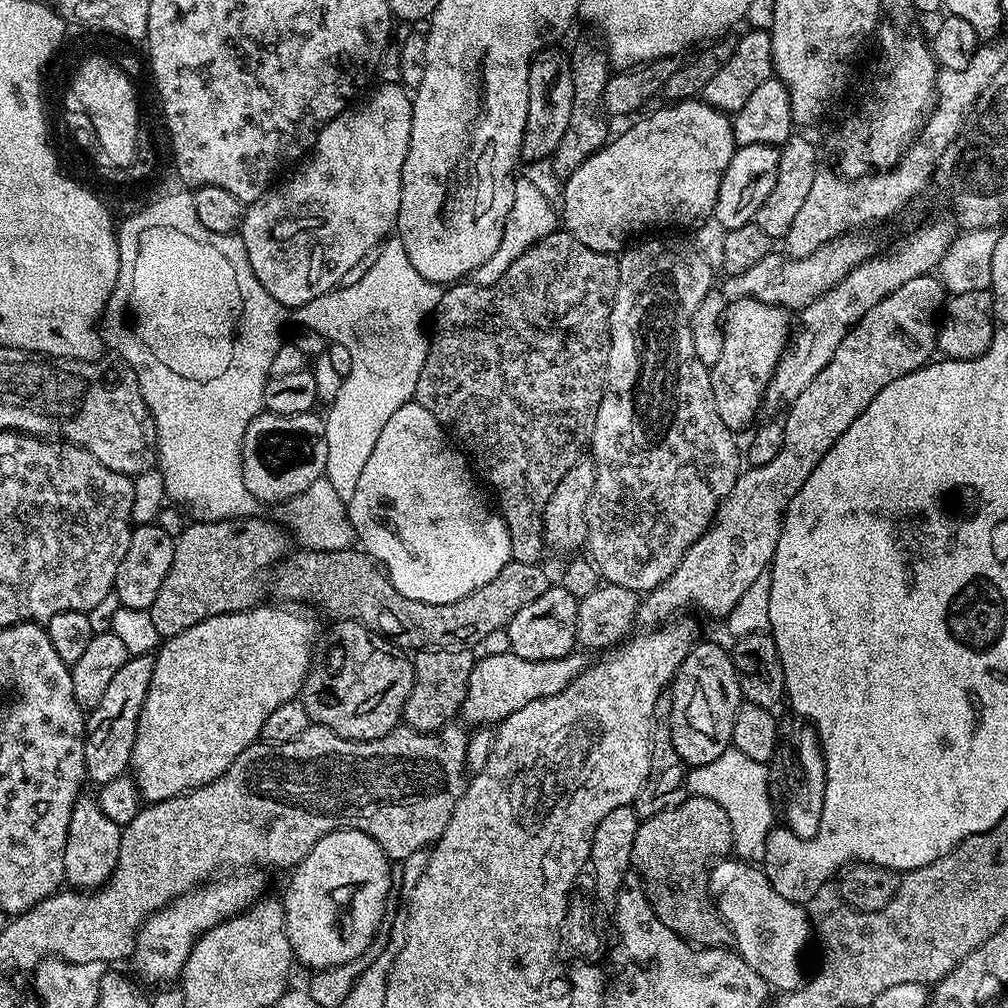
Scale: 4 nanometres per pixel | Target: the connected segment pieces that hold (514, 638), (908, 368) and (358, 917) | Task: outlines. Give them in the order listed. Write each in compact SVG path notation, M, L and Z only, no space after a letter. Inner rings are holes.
M550 586L546 594L534 598L530 606L522 606L514 618L510 618L507 634L510 638L510 651L518 658L527 660L553 660L573 655L577 647L576 619L578 618L578 601L574 594L565 588Z
M935 275L910 278L906 286L898 286L898 290L882 298L882 302L878 302L878 306L874 306L870 314L866 314L848 331L846 338L842 338L838 350L834 350L834 358L826 362L826 366L816 375L814 382L810 382L810 386L806 386L806 390L802 390L802 394L798 394L798 398L794 398L794 402L788 405L788 417L783 417L782 420L782 450L778 450L778 455L772 461L766 462L766 466L748 466L741 471L730 494L726 494L726 498L720 503L720 509L716 511L712 525L700 535L698 542L694 542L694 546L690 546L690 550L686 550L674 574L670 574L666 582L659 584L639 601L636 618L641 625L644 623L645 629L651 630L663 625L673 619L674 614L679 613L676 612L679 608L684 608L687 604L701 604L708 616L728 617L730 610L738 606L742 594L746 594L751 584L769 571L774 550L778 546L784 511L790 506L794 494L802 490L806 478L814 474L814 466L822 462L826 450L830 450L830 446L834 446L834 442L842 438L850 422L854 422L854 418L858 418L858 414L862 414L862 410L866 410L866 406L874 402L878 393L890 386L890 382L918 370L933 359L938 348L938 313L945 303L944 285Z
M339 828L323 836L306 854L306 858L295 865L284 901L286 934L292 947L292 955L309 970L336 968L358 957L371 944L383 916L383 906L391 886L390 861L374 838L353 828Z

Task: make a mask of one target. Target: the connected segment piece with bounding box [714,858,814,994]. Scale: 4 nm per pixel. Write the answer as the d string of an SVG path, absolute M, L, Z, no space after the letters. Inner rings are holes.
M728 858L717 864L714 872L717 877L720 875L720 885L714 888L714 903L730 930L735 952L750 970L758 973L775 991L777 988L780 994L799 988L802 983L800 959L808 948L808 939L814 936L805 909L778 894L778 890L770 886L763 867L755 863Z

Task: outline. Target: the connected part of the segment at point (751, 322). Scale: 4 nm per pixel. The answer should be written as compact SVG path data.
M742 298L741 300L733 300L727 305L724 314L724 341L722 342L722 354L718 358L718 362L710 370L712 373L712 389L714 390L714 406L718 406L718 418L722 418L722 422L726 422L726 426L733 430L744 428L756 416L756 411L761 411L764 403L764 391L770 382L770 378L774 374L777 362L780 357L784 355L786 349L790 344L790 336L788 340L788 316L790 316L789 309L780 308L777 304L763 304L760 300L754 298Z

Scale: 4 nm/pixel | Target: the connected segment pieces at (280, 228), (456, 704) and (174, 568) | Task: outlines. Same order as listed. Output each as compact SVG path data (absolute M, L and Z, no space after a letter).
M381 83L379 87L380 89L377 92L369 91L359 102L345 108L342 114L335 116L318 133L316 143L312 145L306 159L295 169L297 172L289 180L282 181L283 179L281 179L279 183L269 187L267 192L261 194L253 204L247 205L244 221L240 223L238 235L241 242L246 246L246 254L250 258L250 266L254 270L258 282L262 282L262 286L266 286L270 296L289 310L300 308L306 302L310 302L314 298L332 291L333 288L339 285L342 274L346 274L346 270L354 267L369 250L379 248L385 240L389 239L390 233L395 229L396 219L400 213L400 199L402 198L402 166L406 162L406 154L410 146L412 96L400 84Z
M468 646L458 648L426 648L415 653L412 661L414 686L406 698L403 723L415 732L436 732L457 719L470 686L470 670L474 670L478 656Z
M259 515L241 516L238 520L210 520L207 522L195 522L185 530L181 536L175 537L176 545L174 546L174 562L170 562L170 570L166 574L166 578L162 582L161 588L158 590L158 598L154 598L150 609L154 618L154 626L158 630L158 634L162 638L169 636L177 636L182 634L182 630L190 630L190 626L198 626L198 622L202 622L211 616L221 616L227 612L244 612L247 608L257 607L261 603L260 595L264 592L264 571L275 569L277 565L283 561L284 557L289 555L288 540L290 544L290 536L287 531L275 519L260 520Z

